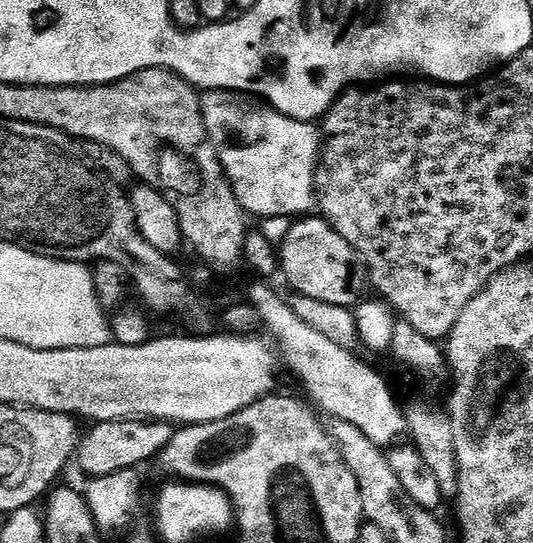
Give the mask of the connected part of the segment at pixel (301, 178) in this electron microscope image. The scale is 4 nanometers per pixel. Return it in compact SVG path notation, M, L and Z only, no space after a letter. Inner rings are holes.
M208 92L201 98L203 123L207 134L215 143L223 172L231 188L235 191L244 213L252 217L290 216L303 218L310 208L316 207L315 170L319 167L321 155L321 132L314 123L306 120L294 120L263 102L256 102L237 92Z

